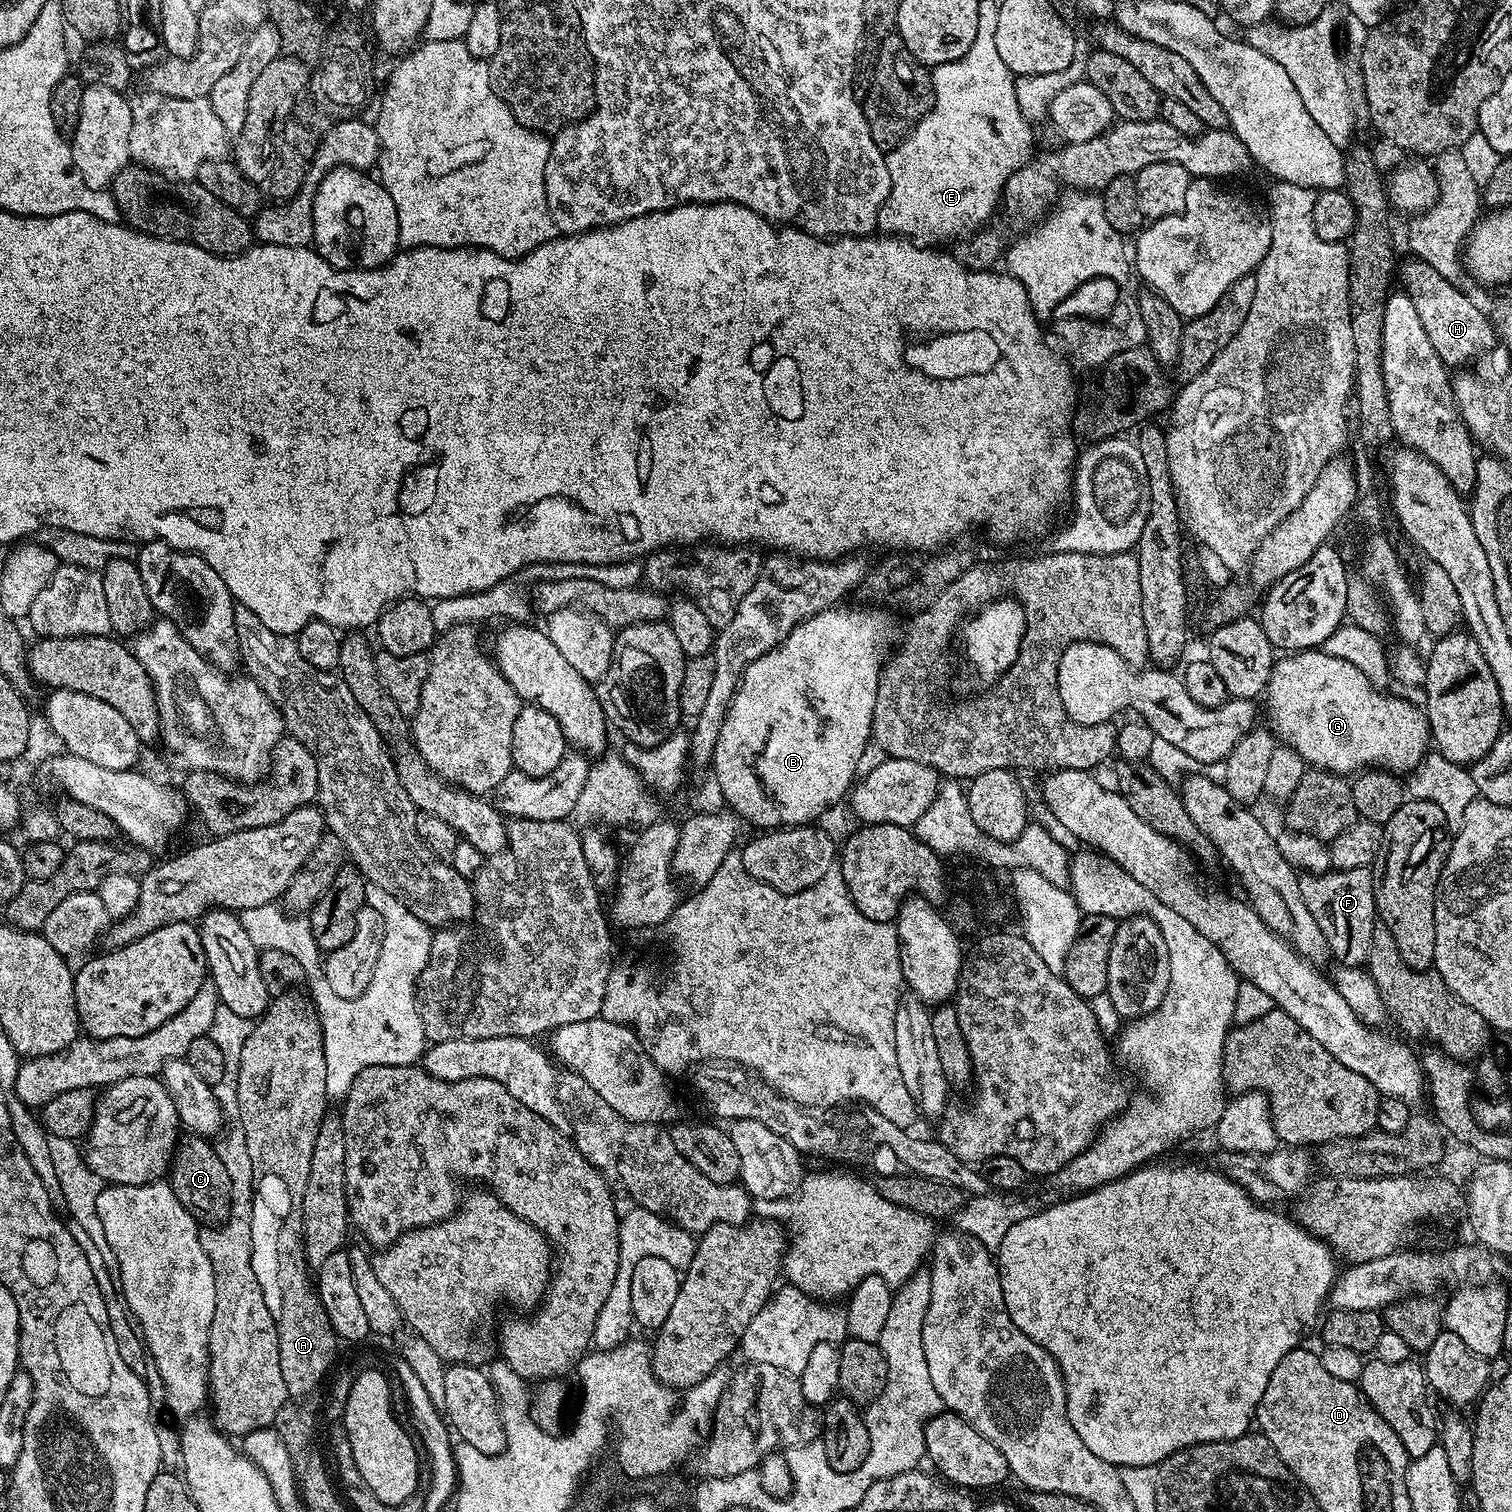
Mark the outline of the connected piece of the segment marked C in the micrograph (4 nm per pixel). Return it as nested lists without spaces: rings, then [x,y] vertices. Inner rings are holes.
[[[188,1134],[179,1141],[172,1158],[170,1183],[178,1202],[201,1225],[220,1226],[231,1217],[232,1180],[226,1174],[226,1166],[222,1166],[222,1158],[205,1137]]]

